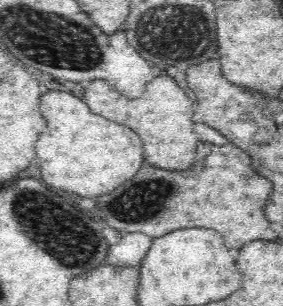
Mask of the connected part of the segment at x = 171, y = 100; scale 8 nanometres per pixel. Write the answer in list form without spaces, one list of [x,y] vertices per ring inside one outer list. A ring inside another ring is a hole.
[[[161,75],[153,79],[141,97],[131,99],[121,95],[105,80],[93,80],[85,87],[83,101],[93,114],[131,127],[145,143],[145,161],[161,169],[189,169],[195,161],[197,135],[193,133],[193,101],[181,91],[173,77]]]

